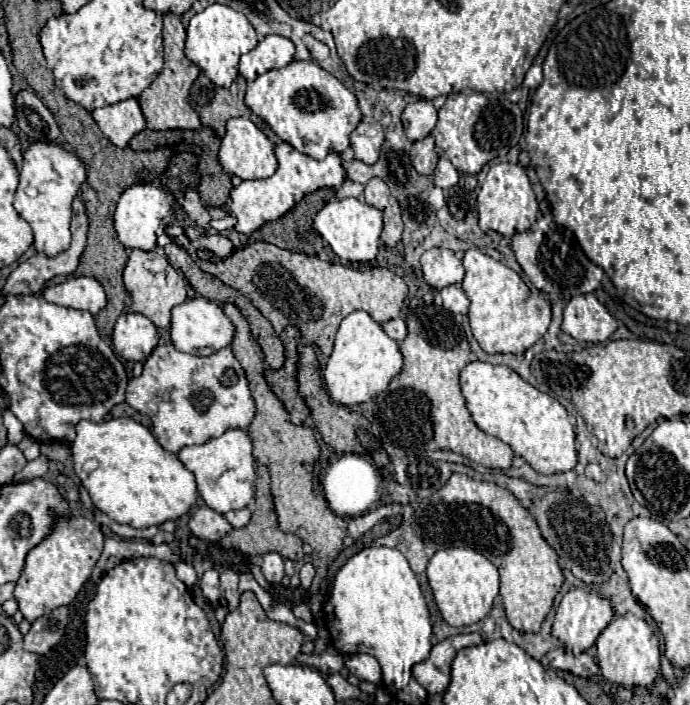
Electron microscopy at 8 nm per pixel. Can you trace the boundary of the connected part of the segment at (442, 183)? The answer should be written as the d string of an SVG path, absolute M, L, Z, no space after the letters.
M440 158L434 170L434 184L438 188L452 188L458 182L458 170L448 158Z

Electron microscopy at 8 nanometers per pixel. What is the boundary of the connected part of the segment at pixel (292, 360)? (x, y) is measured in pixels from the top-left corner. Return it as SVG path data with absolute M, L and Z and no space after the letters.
M288 326L282 330L280 338L282 338L284 348L286 348L284 368L266 372L266 382L270 384L272 392L282 400L282 404L286 406L290 420L294 424L302 424L310 414L306 402L298 394L298 382L296 382L296 362L298 362L298 350L296 350L298 340L296 338L298 336L300 336L300 332L294 326Z

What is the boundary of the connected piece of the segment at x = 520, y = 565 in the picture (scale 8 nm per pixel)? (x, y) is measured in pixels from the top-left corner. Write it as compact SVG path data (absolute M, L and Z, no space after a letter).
M454 474L444 488L440 488L430 498L424 498L416 512L414 512L422 536L426 542L434 544L436 548L448 548L448 546L462 546L462 548L474 548L476 552L484 554L500 572L500 596L502 604L508 616L508 622L518 632L538 632L542 620L548 616L554 604L554 596L562 588L564 574L558 564L556 550L544 540L538 522L534 516L516 500L516 496L500 488L492 482L480 482L474 478L468 478L466 474Z

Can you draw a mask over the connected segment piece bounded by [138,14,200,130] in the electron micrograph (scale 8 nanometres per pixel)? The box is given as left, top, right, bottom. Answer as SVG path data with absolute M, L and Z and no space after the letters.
M164 14L164 70L160 72L160 76L138 96L140 108L144 112L146 124L150 130L174 130L174 128L182 128L182 130L198 130L200 128L200 116L198 112L190 106L188 96L190 96L190 86L194 84L194 80L200 74L200 68L190 62L184 54L184 38L186 38L186 30L184 24L180 20L180 16L176 14Z

